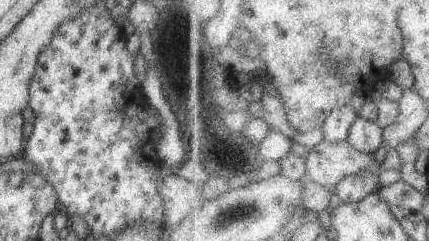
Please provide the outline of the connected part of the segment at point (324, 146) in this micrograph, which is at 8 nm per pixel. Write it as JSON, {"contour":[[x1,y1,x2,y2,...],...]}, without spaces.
{"contour":[[324,139,310,149,308,157,309,176,317,185,334,191,338,184,348,176,363,170,383,170,383,164,377,162,371,153,355,148,349,139,332,141]]}

